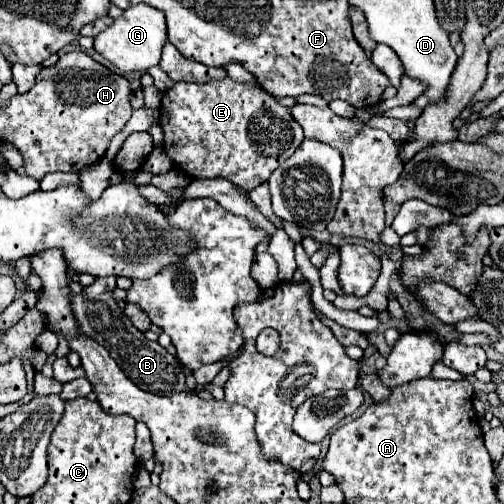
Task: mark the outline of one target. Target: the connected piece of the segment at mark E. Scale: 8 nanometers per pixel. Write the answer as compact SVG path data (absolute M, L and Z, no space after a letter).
M232 78L210 80L206 84L176 82L162 96L160 126L164 130L164 152L190 178L226 178L244 190L252 190L266 182L270 174L294 154L304 140L302 128L292 120L286 106L282 106L272 94L252 82L236 82Z

